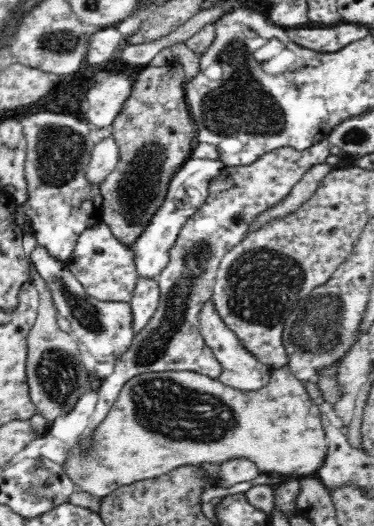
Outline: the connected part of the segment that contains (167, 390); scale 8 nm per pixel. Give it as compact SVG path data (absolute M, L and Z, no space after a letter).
M287 367L273 369L270 382L267 386L259 388L259 390L238 390L238 388L234 388L233 386L226 386L219 378L212 378L212 376L193 370L167 370L165 372L145 372L145 374L135 376L133 379L127 381L116 402L108 410L103 421L94 430L91 445L81 445L79 442L74 444L71 446L71 449L67 449L67 456L63 459L61 465L63 472L67 474L67 478L70 478L76 484L78 491L84 491L94 496L107 497L120 486L167 474L167 472L176 469L178 466L220 465L223 462L227 462L227 460L235 460L235 458L244 458L245 460L249 460L249 462L253 462L265 474L294 476L296 478L315 476L316 470L324 459L324 452L327 446L326 441L327 438L322 428L319 407L311 400L304 382L293 377Z

